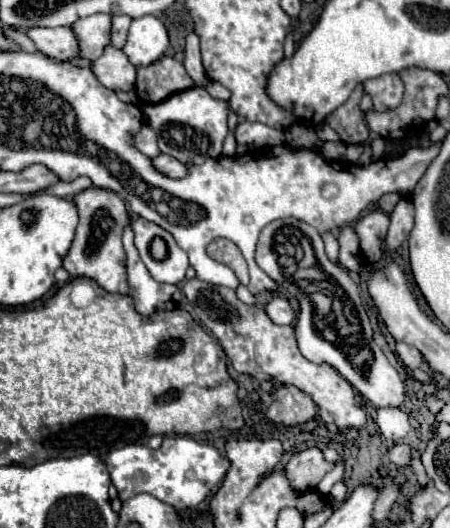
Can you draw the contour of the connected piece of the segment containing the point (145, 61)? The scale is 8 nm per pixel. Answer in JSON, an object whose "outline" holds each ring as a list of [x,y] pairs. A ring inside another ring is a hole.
{"outline":[[[142,16],[132,20],[124,54],[134,66],[148,66],[156,62],[168,48],[166,26],[156,16]]]}

